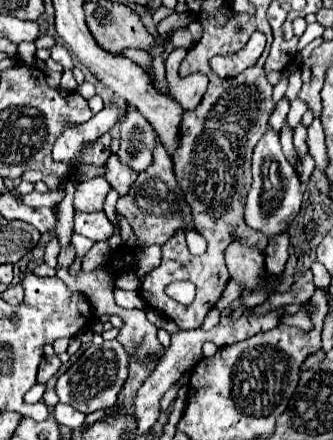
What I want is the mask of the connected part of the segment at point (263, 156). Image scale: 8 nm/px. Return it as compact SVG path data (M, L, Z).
M268 127L264 137L258 141L254 155L252 155L252 187L246 199L246 223L252 229L262 231L264 235L272 237L280 231L284 231L290 221L298 215L302 205L302 191L300 191L300 179L296 175L296 169L288 163L288 159L282 153L280 147L280 135Z

